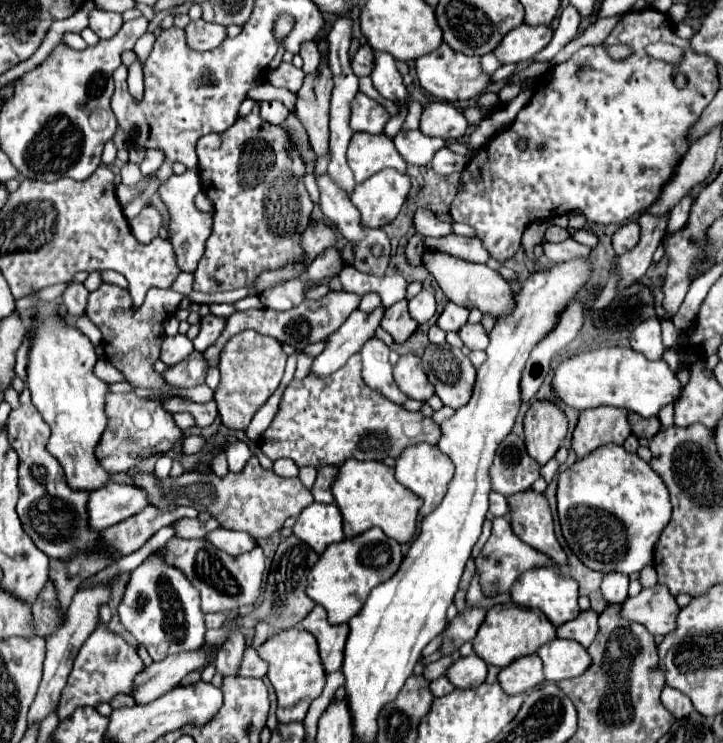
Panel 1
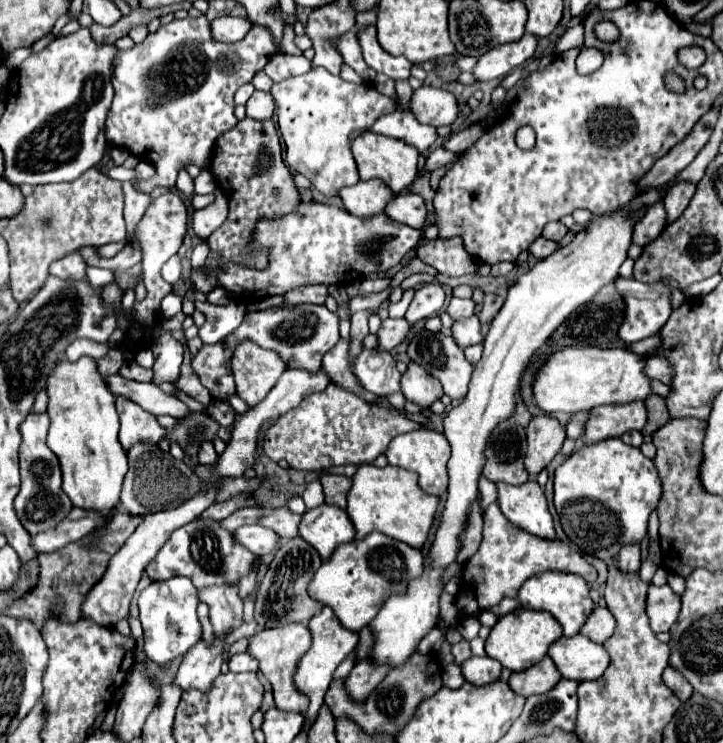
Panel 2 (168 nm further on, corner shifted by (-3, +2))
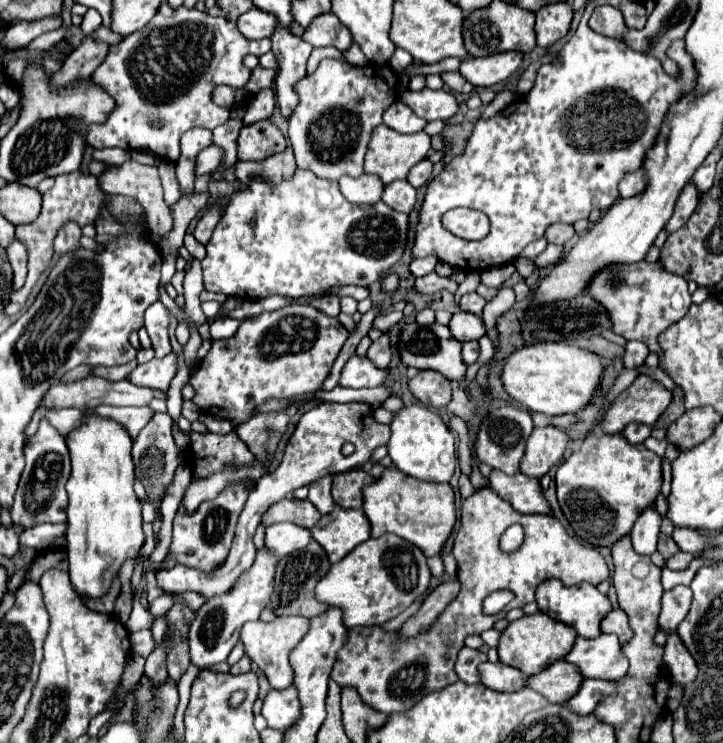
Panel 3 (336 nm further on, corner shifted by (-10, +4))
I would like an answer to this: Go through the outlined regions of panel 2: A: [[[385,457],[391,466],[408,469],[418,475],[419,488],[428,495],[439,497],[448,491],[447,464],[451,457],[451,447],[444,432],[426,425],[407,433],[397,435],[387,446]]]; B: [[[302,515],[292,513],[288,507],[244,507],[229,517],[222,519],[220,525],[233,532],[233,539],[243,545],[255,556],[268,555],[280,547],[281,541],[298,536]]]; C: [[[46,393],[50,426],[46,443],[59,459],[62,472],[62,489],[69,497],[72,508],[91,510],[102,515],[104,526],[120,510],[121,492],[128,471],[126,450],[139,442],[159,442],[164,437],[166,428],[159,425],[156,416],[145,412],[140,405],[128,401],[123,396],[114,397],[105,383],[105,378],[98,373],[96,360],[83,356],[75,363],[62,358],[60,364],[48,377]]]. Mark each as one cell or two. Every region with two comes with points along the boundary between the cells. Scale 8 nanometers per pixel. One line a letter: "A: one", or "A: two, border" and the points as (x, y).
A: one
B: two, border (233, 532), (239, 526), (259, 523), (272, 528), (283, 539)
C: two, border (115, 398), (115, 409), (119, 418), (117, 436), (118, 441), (125, 450)

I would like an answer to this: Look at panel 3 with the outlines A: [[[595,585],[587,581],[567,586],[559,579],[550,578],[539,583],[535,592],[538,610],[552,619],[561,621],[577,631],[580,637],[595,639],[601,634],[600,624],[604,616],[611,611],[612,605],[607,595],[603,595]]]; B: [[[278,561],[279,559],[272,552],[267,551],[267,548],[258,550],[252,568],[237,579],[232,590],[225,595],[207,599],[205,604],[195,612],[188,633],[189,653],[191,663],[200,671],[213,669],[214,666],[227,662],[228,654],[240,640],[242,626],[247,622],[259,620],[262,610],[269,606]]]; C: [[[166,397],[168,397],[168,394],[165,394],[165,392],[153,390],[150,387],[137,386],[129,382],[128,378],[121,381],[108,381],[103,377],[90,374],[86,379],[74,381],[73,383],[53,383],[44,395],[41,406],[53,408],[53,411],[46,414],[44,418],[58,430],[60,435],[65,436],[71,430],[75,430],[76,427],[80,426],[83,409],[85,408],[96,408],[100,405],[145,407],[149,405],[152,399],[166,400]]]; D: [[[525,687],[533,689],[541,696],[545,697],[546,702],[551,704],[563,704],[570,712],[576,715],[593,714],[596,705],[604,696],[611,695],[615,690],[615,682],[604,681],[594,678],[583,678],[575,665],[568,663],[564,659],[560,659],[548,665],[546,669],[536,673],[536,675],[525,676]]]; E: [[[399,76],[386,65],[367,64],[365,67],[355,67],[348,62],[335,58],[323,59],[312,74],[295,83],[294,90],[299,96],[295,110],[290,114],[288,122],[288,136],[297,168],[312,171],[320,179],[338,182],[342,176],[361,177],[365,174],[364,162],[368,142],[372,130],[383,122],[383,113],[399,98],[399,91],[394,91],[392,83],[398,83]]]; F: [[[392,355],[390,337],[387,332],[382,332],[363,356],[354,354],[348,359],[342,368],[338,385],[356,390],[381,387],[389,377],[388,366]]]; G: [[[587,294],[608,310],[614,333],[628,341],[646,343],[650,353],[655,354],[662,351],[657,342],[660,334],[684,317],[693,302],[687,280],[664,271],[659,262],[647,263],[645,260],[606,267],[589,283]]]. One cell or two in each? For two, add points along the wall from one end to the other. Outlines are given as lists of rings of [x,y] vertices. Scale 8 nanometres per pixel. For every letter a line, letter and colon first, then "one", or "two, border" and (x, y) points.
A: one
B: one
C: two, border (53, 410), (64, 407), (75, 407), (82, 410)
D: two, border (583, 678), (577, 690), (562, 703)
E: one
F: two, border (364, 354), (381, 368), (387, 368)
G: one

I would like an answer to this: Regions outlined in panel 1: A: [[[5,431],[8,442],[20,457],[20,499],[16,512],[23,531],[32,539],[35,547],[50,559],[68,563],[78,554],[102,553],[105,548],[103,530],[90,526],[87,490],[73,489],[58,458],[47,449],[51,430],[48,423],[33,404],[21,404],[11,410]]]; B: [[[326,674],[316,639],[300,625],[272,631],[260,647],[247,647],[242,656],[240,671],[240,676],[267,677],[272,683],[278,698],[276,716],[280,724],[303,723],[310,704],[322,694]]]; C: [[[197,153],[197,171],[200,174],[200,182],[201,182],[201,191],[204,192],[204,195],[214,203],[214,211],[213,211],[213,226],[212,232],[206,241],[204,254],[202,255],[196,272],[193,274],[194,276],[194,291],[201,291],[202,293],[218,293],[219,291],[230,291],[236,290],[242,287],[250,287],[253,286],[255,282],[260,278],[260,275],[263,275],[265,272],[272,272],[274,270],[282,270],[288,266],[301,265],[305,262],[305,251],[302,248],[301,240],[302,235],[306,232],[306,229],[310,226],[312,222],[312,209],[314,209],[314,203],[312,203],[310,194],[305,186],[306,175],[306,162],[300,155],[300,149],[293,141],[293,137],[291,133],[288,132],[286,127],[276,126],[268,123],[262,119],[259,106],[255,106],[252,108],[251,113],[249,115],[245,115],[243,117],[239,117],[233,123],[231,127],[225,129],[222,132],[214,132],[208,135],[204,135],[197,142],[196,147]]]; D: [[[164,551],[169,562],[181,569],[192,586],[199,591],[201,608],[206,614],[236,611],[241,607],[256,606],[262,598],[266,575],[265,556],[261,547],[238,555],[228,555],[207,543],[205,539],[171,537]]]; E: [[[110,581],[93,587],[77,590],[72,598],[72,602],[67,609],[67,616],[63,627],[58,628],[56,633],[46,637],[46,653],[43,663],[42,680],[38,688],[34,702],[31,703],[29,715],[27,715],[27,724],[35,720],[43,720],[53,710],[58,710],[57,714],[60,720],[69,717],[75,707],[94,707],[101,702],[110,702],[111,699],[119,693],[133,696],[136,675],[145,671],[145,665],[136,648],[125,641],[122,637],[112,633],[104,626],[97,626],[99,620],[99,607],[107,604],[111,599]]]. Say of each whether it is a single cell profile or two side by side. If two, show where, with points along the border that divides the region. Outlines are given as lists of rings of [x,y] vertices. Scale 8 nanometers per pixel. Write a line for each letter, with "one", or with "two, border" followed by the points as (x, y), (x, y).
A: one
B: two, border (257, 648), (259, 656), (267, 664), (267, 676)
C: one
D: one
E: two, border (97, 626), (77, 650), (71, 671), (60, 691), (60, 698), (56, 705), (57, 708)

